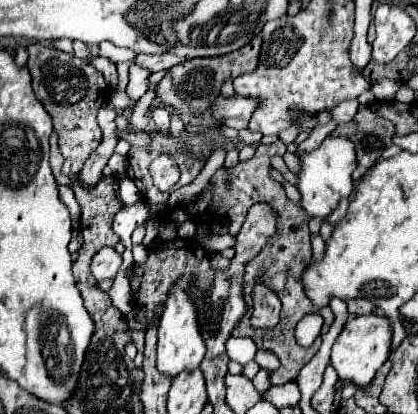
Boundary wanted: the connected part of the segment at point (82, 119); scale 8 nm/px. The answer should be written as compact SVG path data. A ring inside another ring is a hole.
M40 43L28 45L28 69L32 75L32 87L38 101L50 113L54 129L58 131L58 145L64 159L72 161L72 173L78 173L88 159L88 155L102 141L102 129L96 123L96 113L110 97L108 85L100 71L86 65L72 53L58 51L54 47L44 47Z

